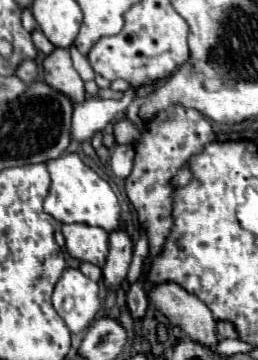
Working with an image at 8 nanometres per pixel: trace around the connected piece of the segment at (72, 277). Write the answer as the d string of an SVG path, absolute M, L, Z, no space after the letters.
M66 268L54 288L52 304L70 332L80 334L100 310L98 284L88 280L78 268Z

